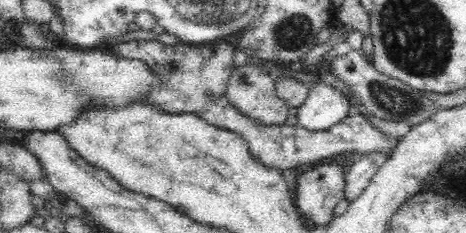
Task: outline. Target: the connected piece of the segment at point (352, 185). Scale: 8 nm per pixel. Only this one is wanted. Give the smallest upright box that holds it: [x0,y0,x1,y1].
[344,153,388,204]

